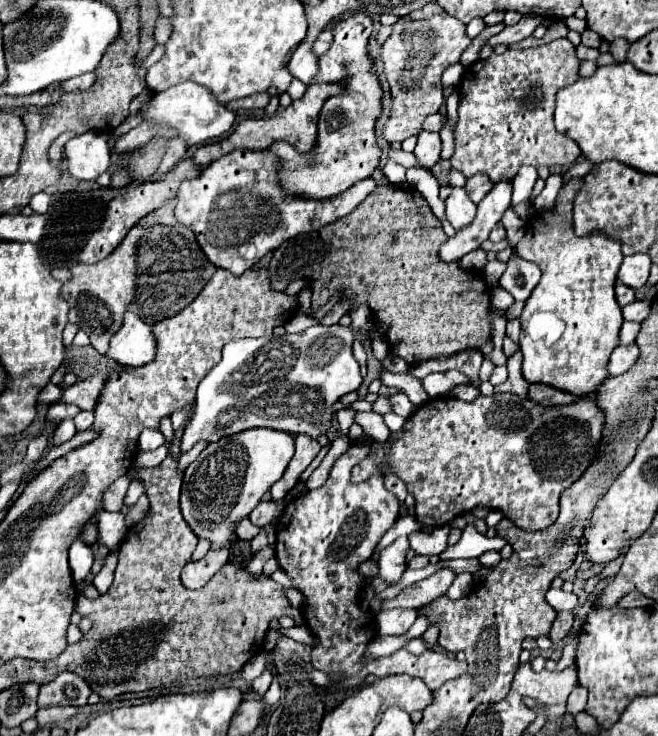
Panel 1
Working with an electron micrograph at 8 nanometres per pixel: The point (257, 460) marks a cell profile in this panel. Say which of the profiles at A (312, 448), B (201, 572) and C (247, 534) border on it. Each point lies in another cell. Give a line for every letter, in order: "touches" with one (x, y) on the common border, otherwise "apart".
A: touches (286, 466)
B: touches (219, 547)
C: touches (236, 526)

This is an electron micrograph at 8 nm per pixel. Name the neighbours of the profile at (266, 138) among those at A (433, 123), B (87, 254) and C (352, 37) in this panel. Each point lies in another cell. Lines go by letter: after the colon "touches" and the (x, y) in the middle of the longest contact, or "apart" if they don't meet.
A: apart
B: touches (195, 163)
C: touches (319, 113)

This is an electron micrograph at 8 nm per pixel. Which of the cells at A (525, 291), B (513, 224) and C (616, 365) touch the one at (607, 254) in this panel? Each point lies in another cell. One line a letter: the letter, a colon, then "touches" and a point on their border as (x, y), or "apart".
A: touches (540, 271)
B: touches (521, 235)
C: touches (609, 359)

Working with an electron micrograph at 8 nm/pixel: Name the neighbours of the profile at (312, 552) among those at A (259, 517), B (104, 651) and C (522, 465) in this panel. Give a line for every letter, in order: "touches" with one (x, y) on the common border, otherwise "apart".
A: touches (279, 515)
B: touches (302, 617)
C: touches (359, 463)

